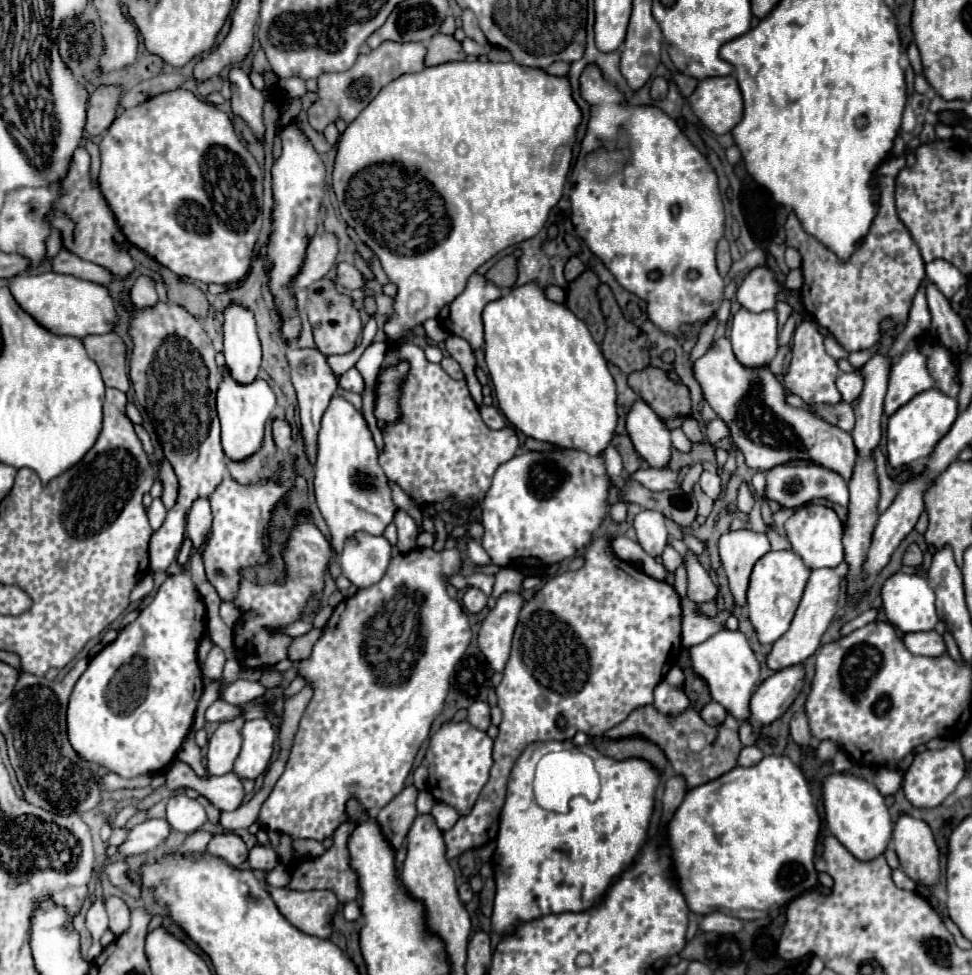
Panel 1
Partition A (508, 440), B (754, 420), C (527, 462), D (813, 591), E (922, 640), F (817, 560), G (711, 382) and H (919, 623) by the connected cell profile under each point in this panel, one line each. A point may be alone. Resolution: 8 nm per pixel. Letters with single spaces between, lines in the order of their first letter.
A
B G
C
D
E
F
H

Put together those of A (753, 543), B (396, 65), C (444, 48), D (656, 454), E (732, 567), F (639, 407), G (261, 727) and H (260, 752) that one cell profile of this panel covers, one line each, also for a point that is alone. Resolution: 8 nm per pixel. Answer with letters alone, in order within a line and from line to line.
A E
B
C
D F
G H

